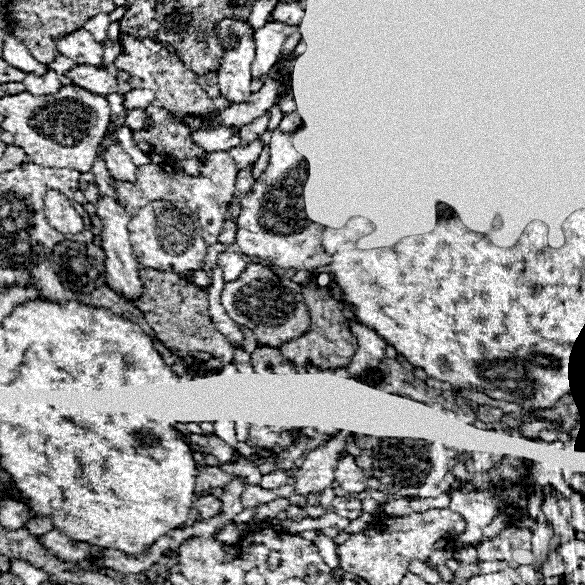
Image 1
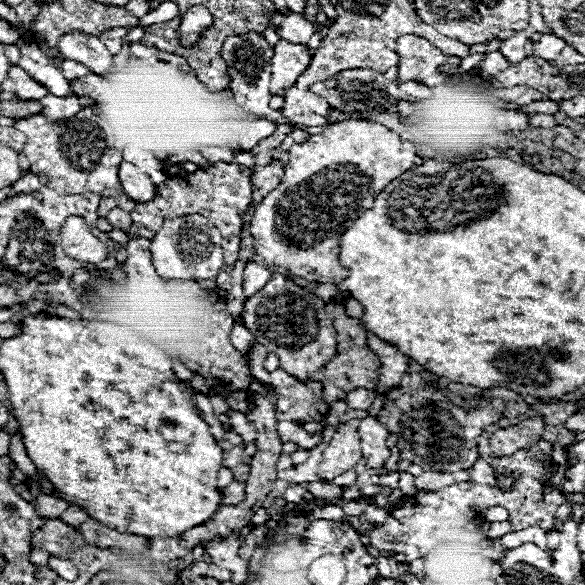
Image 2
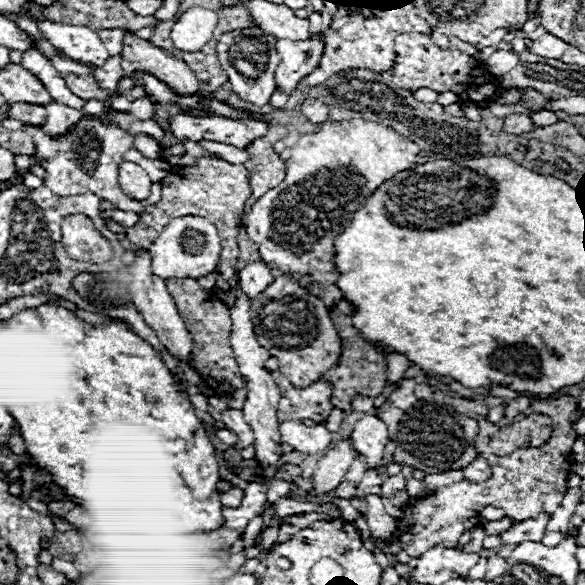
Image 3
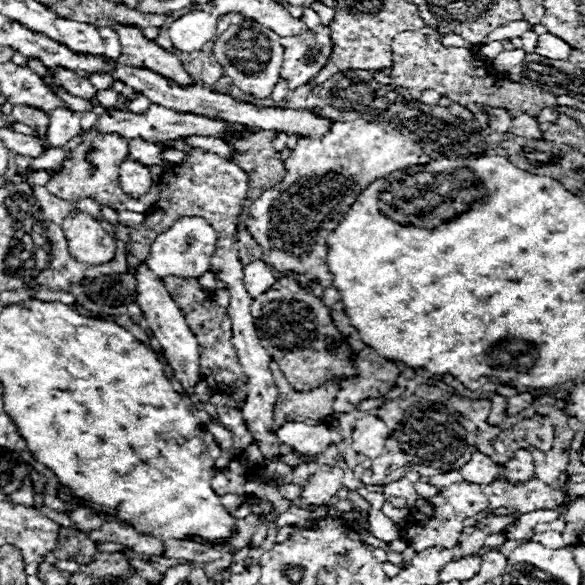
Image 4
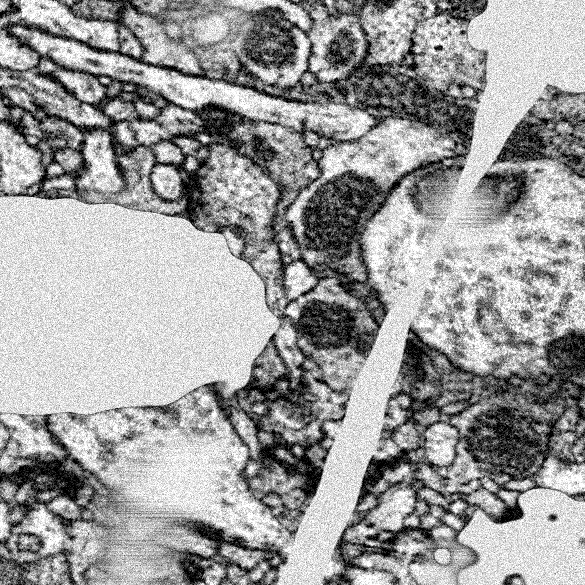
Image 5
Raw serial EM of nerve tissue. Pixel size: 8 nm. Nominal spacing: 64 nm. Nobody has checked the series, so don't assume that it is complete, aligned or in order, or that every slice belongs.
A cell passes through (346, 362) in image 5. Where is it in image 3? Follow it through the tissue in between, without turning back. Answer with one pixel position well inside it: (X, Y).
(294, 326)

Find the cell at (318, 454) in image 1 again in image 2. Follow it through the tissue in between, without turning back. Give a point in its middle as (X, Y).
(344, 452)

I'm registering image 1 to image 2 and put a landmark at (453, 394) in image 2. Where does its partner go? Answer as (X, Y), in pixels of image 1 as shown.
(429, 388)

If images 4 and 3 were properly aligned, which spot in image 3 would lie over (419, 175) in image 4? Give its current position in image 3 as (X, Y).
(419, 175)

